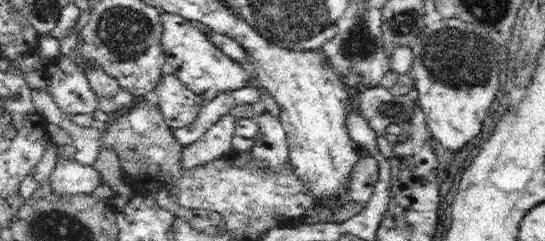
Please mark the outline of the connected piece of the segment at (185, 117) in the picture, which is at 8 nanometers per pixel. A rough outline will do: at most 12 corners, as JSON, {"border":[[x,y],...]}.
{"border":[[173,74],[150,98],[172,130],[191,126],[205,104]]}

